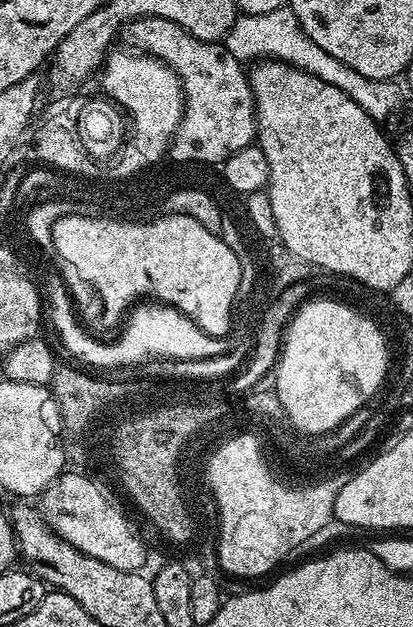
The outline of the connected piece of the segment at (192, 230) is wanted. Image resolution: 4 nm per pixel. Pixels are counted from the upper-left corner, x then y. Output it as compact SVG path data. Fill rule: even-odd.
M67 214L53 224L52 243L58 250L58 257L64 258L75 269L76 276L83 282L91 282L92 288L99 290L99 302L107 306L107 318L111 325L118 327L140 300L154 300L159 304L174 306L213 337L227 338L223 333L225 318L230 316L233 308L234 296L241 281L241 264L219 235L203 228L197 220L184 214L124 221Z

